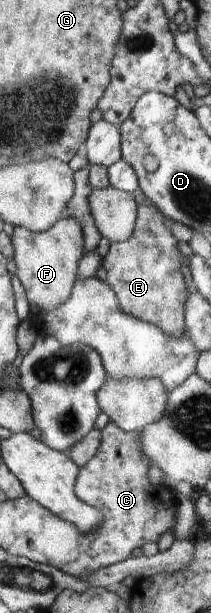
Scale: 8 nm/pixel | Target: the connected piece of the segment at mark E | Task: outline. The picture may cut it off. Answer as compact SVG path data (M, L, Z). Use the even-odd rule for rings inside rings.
M152 203L137 205L137 219L132 236L122 242L111 243L102 263L107 272L106 282L115 292L119 305L124 312L158 326L167 335L178 336L185 333L185 300L192 286L186 282L180 266L185 257L177 249L178 240L166 227L169 220L156 210Z

